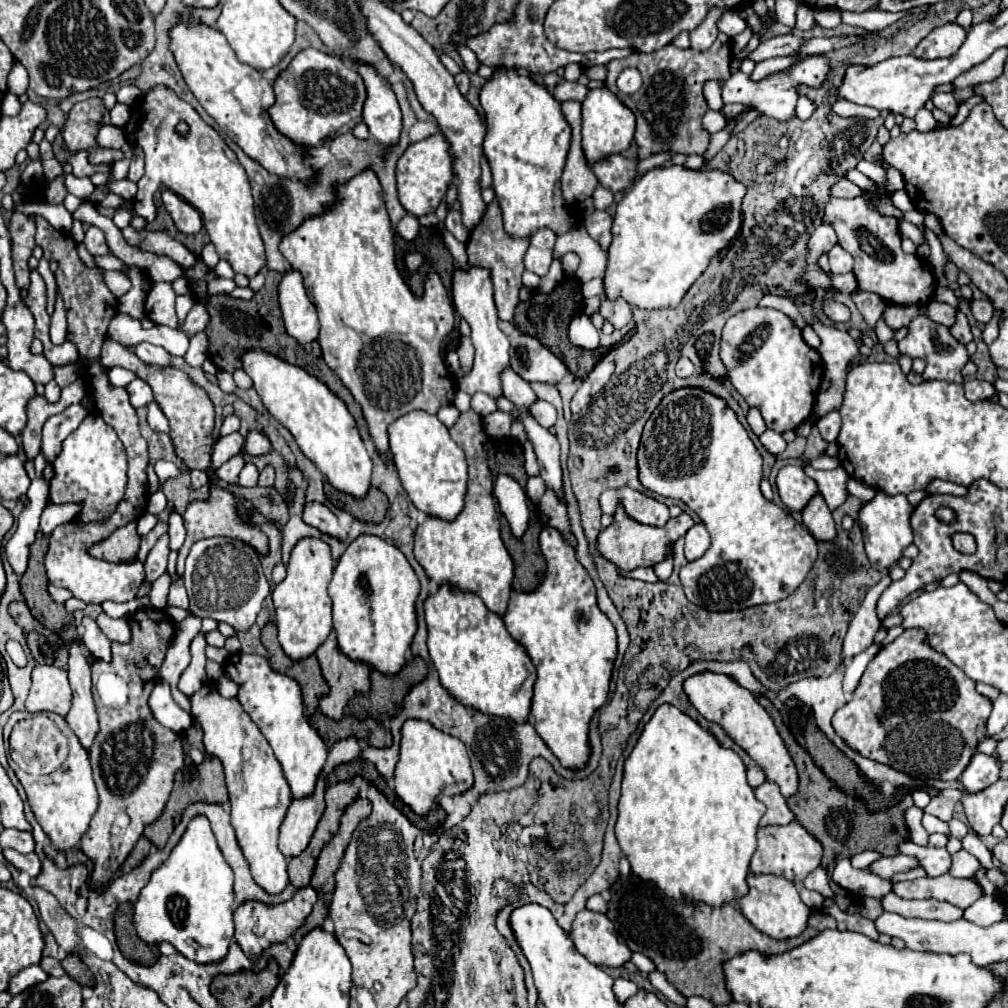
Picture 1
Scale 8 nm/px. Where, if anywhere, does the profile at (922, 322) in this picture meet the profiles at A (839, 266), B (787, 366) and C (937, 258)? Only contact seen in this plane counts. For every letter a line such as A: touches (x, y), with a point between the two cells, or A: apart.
A: apart
B: apart
C: apart

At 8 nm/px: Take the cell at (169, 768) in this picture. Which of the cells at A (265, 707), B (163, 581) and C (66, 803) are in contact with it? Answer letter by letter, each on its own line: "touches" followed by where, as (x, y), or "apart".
A: apart
B: touches (155, 609)
C: touches (97, 796)

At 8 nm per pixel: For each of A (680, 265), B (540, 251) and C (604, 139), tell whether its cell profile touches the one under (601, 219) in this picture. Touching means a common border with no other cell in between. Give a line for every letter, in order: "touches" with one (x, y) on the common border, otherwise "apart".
A: touches (611, 234)
B: apart
C: apart

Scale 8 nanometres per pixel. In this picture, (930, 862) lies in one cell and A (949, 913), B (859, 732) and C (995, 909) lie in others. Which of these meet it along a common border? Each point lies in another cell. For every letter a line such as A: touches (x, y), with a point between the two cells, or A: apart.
A: apart
B: apart
C: apart

